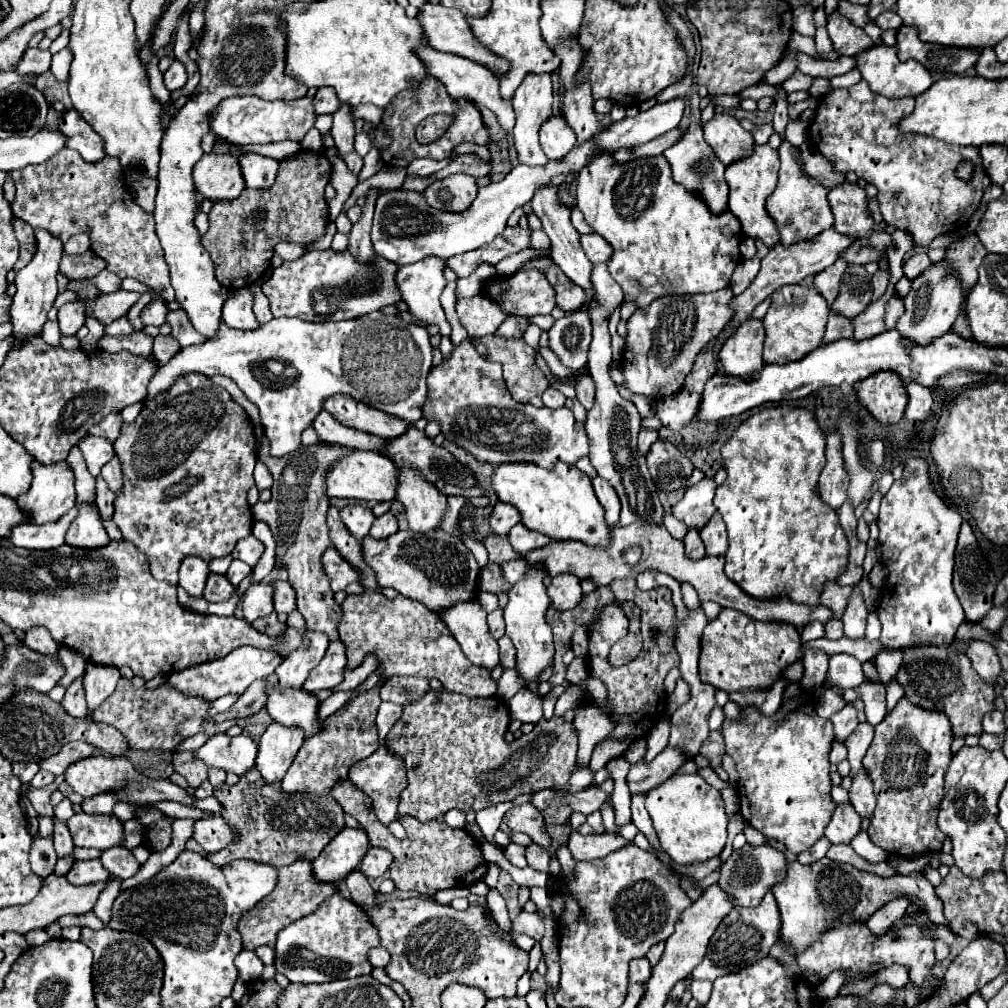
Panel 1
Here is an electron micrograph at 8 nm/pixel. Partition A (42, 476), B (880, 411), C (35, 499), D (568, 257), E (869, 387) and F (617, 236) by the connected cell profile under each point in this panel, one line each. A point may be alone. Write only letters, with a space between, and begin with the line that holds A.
A C
B E
D
F

